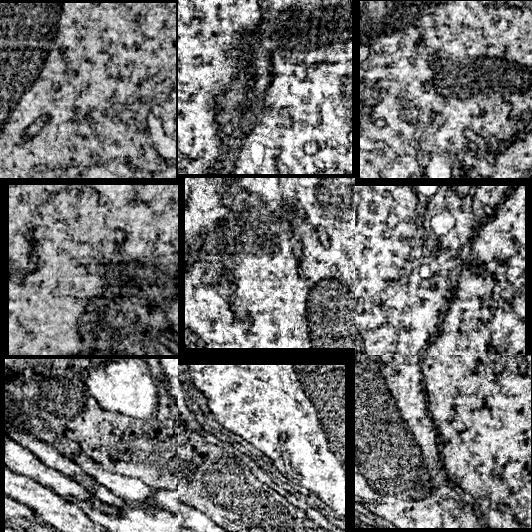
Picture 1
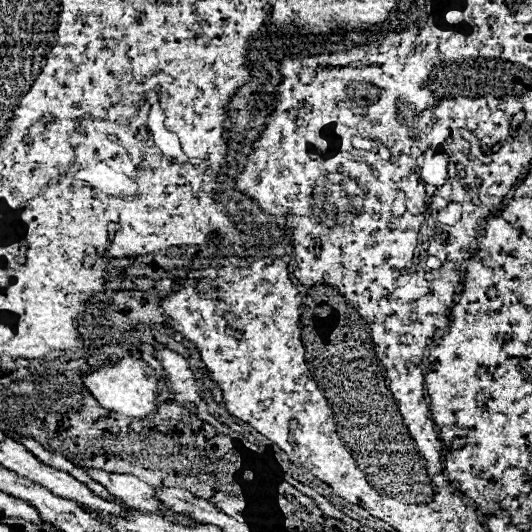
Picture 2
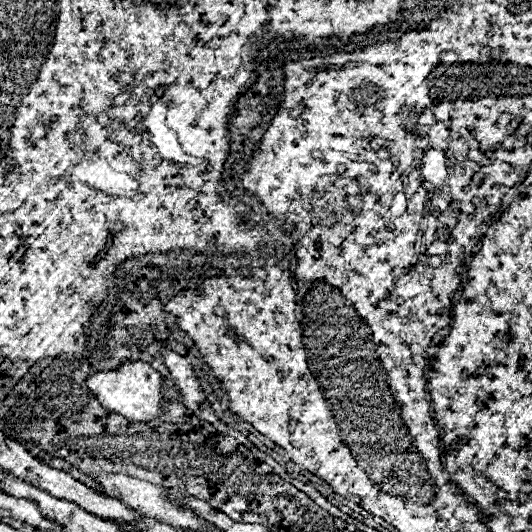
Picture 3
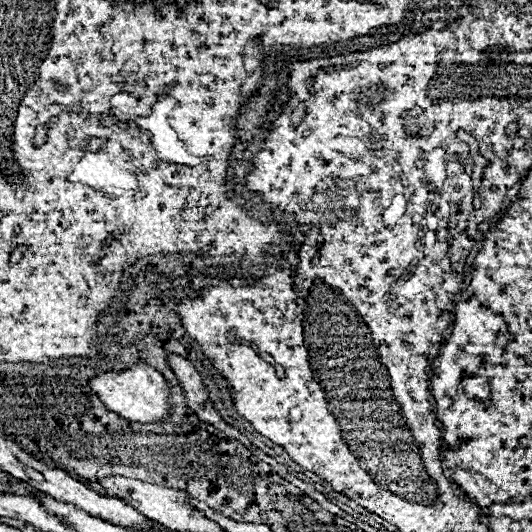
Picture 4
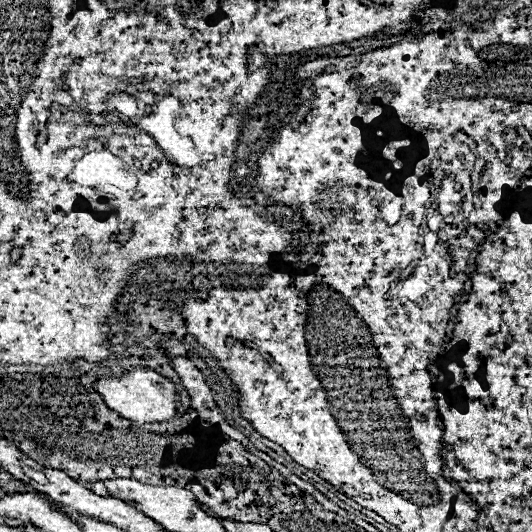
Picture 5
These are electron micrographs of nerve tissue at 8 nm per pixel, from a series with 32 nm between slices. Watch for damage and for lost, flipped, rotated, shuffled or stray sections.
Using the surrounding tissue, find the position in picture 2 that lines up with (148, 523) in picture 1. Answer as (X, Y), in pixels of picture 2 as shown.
(143, 519)

